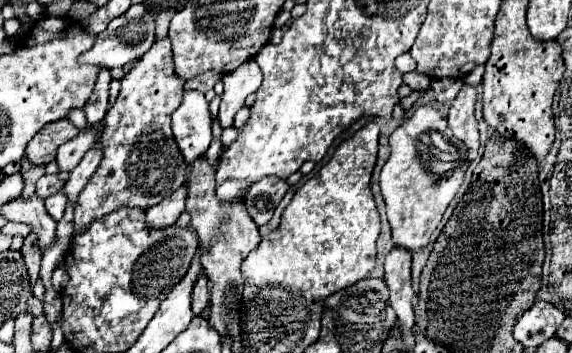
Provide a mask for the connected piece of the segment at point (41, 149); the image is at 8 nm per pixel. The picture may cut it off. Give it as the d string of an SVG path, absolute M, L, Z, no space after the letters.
M67 118L57 120L53 124L47 124L27 144L27 150L25 150L27 160L31 164L49 164L49 162L53 162L55 156L57 156L57 148L61 144L69 142L71 138L75 138L77 134L79 134L79 130Z

